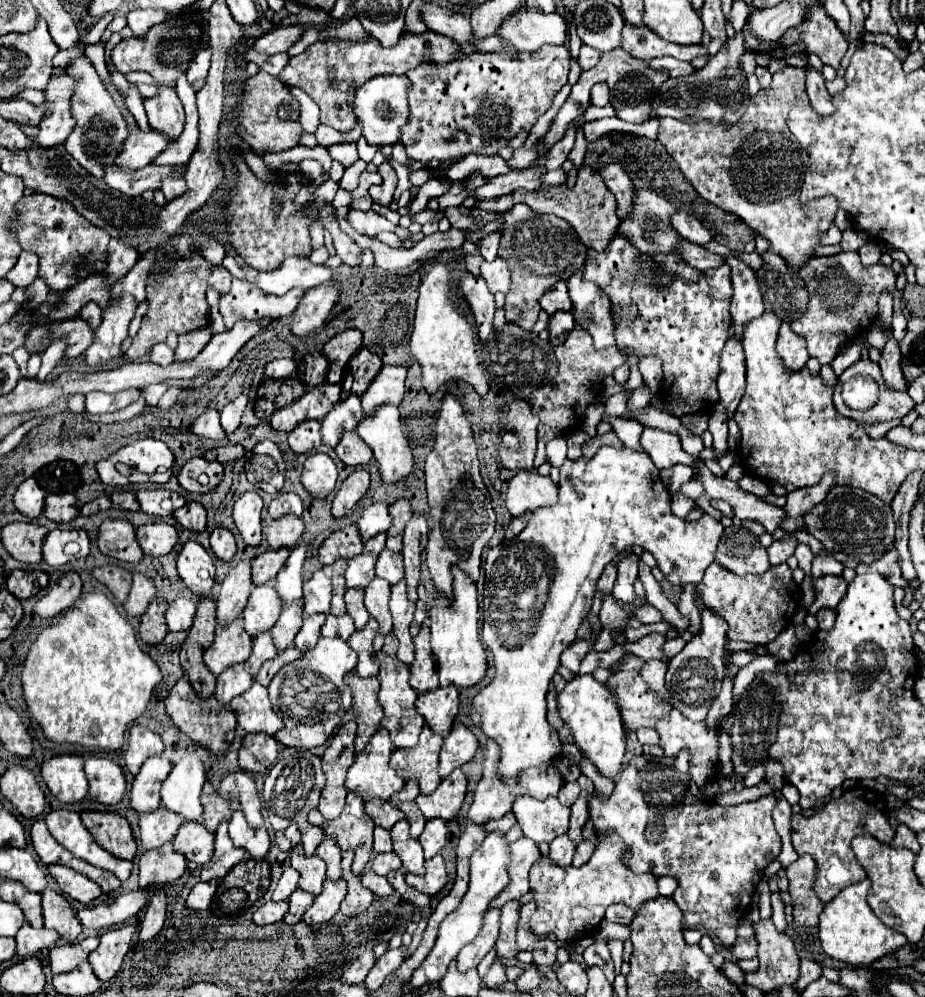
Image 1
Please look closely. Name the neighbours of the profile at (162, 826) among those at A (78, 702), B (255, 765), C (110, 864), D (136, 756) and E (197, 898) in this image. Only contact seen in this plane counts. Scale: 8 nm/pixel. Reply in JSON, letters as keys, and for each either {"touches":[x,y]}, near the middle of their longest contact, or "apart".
{"A":"apart","B":"apart","C":"apart","D":"apart","E":"apart"}

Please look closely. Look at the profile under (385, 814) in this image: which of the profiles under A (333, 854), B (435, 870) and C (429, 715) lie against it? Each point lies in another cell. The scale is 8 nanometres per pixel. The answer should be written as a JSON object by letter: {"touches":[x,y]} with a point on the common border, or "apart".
{"A":"apart","B":"apart","C":"apart"}

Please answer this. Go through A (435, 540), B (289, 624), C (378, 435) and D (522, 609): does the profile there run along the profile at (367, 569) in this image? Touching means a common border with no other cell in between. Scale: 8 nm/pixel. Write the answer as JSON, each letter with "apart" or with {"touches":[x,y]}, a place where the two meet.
{"A":"apart","B":"apart","C":"apart","D":"apart"}

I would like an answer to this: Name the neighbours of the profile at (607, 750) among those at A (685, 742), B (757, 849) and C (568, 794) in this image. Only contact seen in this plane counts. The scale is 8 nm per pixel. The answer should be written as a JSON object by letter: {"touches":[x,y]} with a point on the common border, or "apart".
{"A":"apart","B":{"touches":[619,772]},"C":"apart"}

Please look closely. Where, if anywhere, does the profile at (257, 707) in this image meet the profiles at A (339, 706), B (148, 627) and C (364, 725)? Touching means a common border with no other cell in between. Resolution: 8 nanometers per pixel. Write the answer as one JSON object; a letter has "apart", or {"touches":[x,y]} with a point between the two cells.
{"A":{"touches":[275,712]},"B":"apart","C":"apart"}

